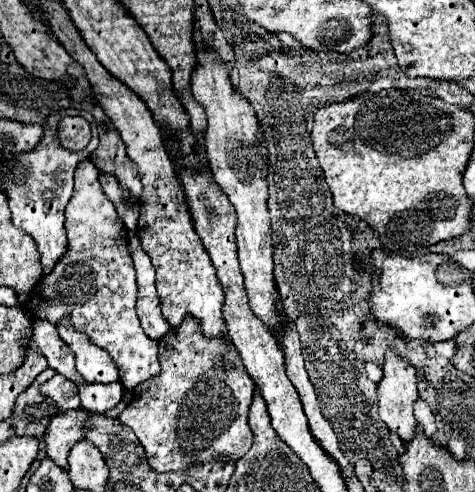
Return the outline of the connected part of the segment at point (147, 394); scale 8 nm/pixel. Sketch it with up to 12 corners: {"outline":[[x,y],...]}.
{"outline":[[187,316],[119,422],[157,472],[251,444],[237,348]]}

